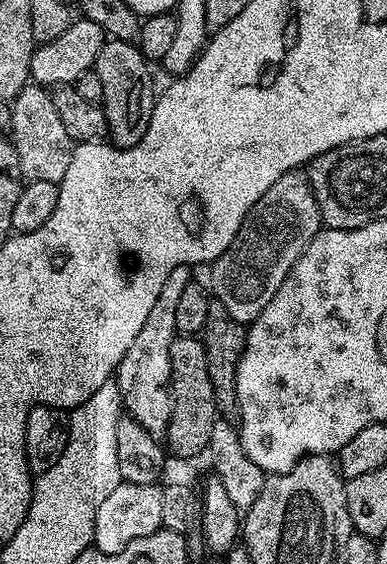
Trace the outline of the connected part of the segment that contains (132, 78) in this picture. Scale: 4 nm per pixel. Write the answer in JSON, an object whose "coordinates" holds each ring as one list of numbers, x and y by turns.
{"coordinates":[[112,38,106,39,99,50,99,58,92,66,92,71,99,74,99,82,103,82,101,104,105,110,107,136,118,148,135,146,139,138,147,134,155,99,153,76,149,73,149,68,150,61,145,59,136,43]]}

